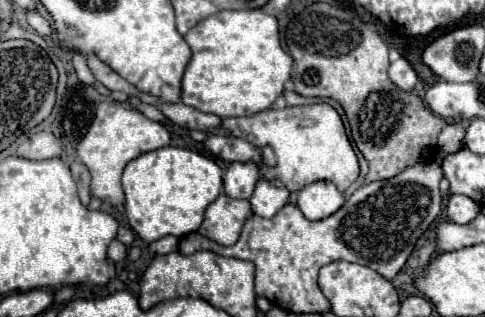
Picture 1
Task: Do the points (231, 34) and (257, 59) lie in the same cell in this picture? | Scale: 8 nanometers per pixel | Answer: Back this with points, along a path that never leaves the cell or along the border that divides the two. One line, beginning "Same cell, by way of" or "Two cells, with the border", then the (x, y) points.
Same cell, by way of (251, 41)

